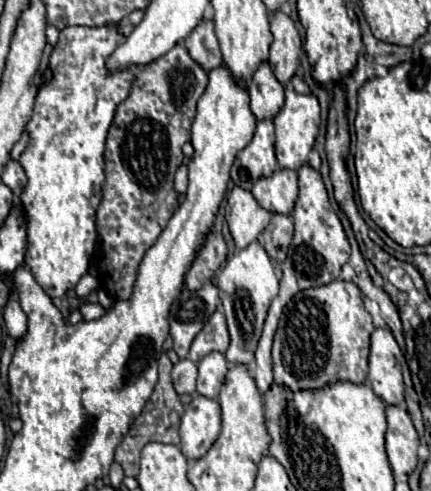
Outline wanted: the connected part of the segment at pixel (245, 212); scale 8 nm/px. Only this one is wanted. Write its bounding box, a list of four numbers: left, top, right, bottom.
[226,186,272,248]

